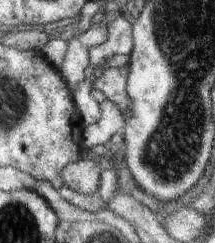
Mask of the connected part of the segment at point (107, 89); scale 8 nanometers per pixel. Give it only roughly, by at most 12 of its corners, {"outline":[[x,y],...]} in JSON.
{"outline":[[129,67],[103,69],[96,81],[124,117],[130,113]]}

